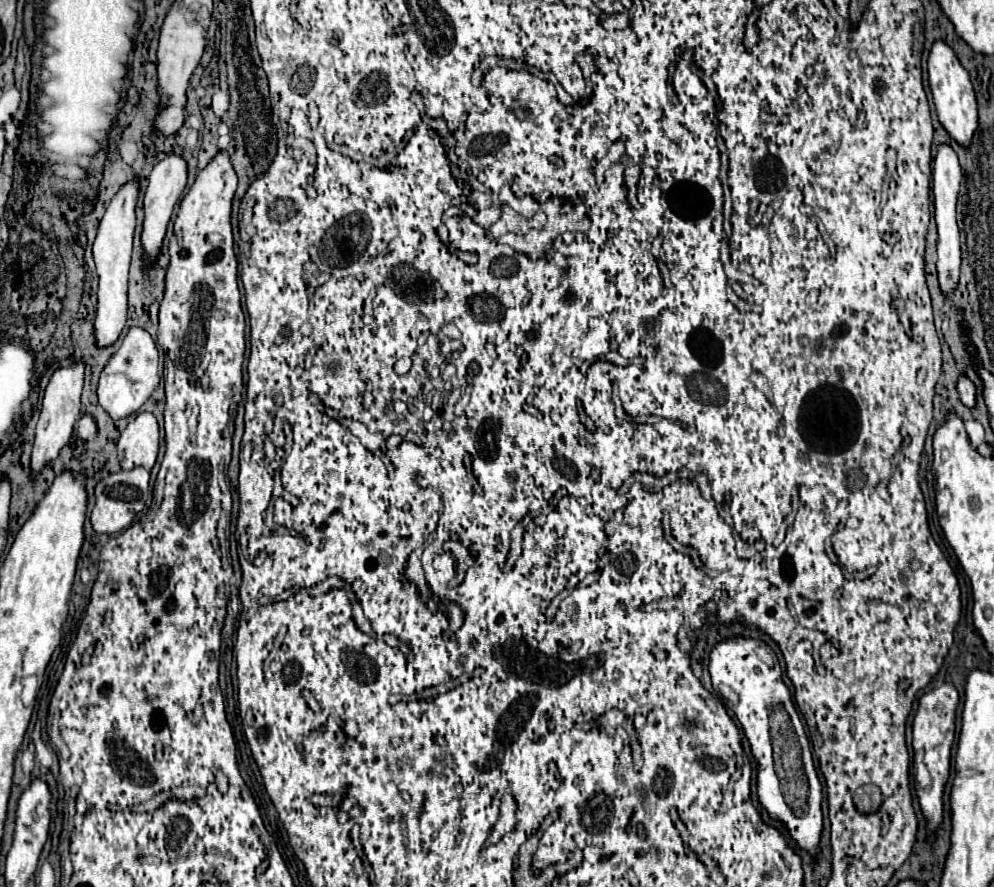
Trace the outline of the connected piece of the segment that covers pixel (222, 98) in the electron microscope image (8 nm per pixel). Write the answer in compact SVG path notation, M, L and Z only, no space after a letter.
M218 90L218 92L212 96L212 110L214 110L216 116L222 118L222 114L228 110L228 92Z

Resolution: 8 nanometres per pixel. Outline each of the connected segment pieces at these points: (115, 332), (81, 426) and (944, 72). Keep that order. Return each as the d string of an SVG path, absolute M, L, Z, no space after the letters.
M136 180L126 182L116 196L110 200L104 218L98 226L98 236L94 242L94 264L100 278L98 286L98 314L96 314L96 344L110 346L118 340L126 324L126 292L128 292L128 266L132 254L132 238L136 226L136 200L140 184Z
M82 416L80 420L78 420L78 424L76 424L76 432L78 432L78 448L74 450L74 456L80 456L82 454L82 448L80 448L80 442L82 440L88 440L88 438L94 438L96 436L96 422L94 422L94 418L90 418L90 416Z
M934 42L930 58L928 58L928 78L930 78L930 90L934 96L936 112L940 124L946 128L950 138L960 146L970 146L972 136L978 128L978 108L976 108L976 96L970 82L968 72L958 62L954 50L944 42Z

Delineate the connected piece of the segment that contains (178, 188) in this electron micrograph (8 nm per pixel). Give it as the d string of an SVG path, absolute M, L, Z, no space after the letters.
M166 156L162 162L154 166L154 170L148 176L148 188L144 194L144 230L142 230L142 246L146 252L146 258L154 262L160 254L162 240L166 236L166 226L172 216L174 204L180 200L184 188L188 182L188 164L182 156Z

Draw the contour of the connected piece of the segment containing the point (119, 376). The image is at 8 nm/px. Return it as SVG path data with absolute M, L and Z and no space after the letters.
M130 328L122 346L116 354L110 356L106 362L100 380L98 380L98 402L100 406L114 418L128 418L130 414L138 412L140 406L150 398L154 388L158 386L158 350L152 336L144 328Z

